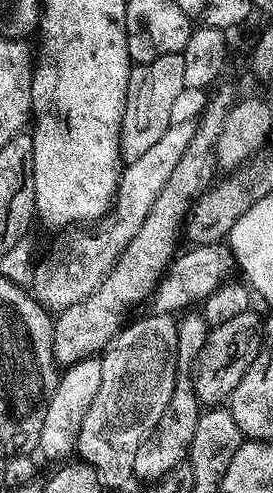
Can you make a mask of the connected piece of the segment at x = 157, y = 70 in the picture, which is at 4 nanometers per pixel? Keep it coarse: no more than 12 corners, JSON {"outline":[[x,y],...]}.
{"outline":[[183,54],[133,65],[120,129],[125,163],[172,126]]}

